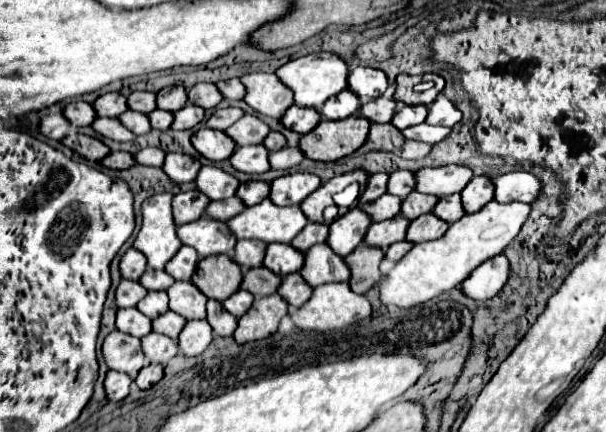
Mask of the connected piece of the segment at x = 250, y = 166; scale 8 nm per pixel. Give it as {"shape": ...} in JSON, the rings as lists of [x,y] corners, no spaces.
{"shape":[[[248,145],[238,147],[230,155],[230,163],[236,171],[242,173],[266,173],[270,169],[268,165],[268,149],[264,145]]]}

